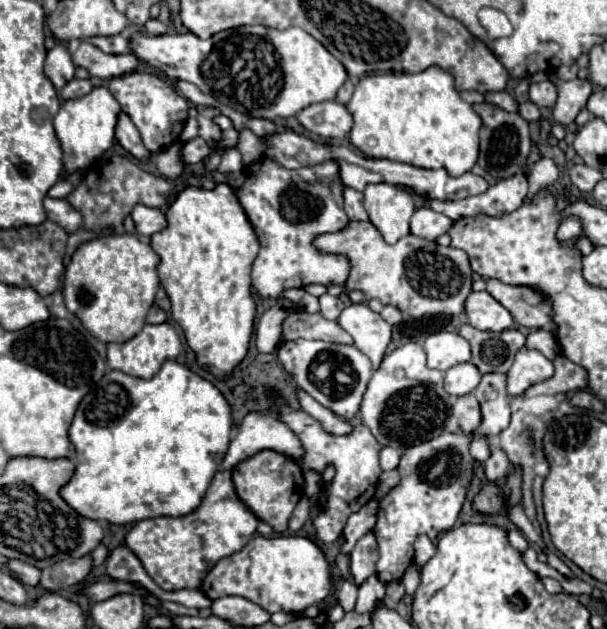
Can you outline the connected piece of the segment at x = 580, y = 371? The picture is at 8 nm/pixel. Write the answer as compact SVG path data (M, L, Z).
M559 355L555 357L555 375L527 389L525 397L557 395L557 393L571 393L571 391L581 391L581 389L587 389L587 369Z

